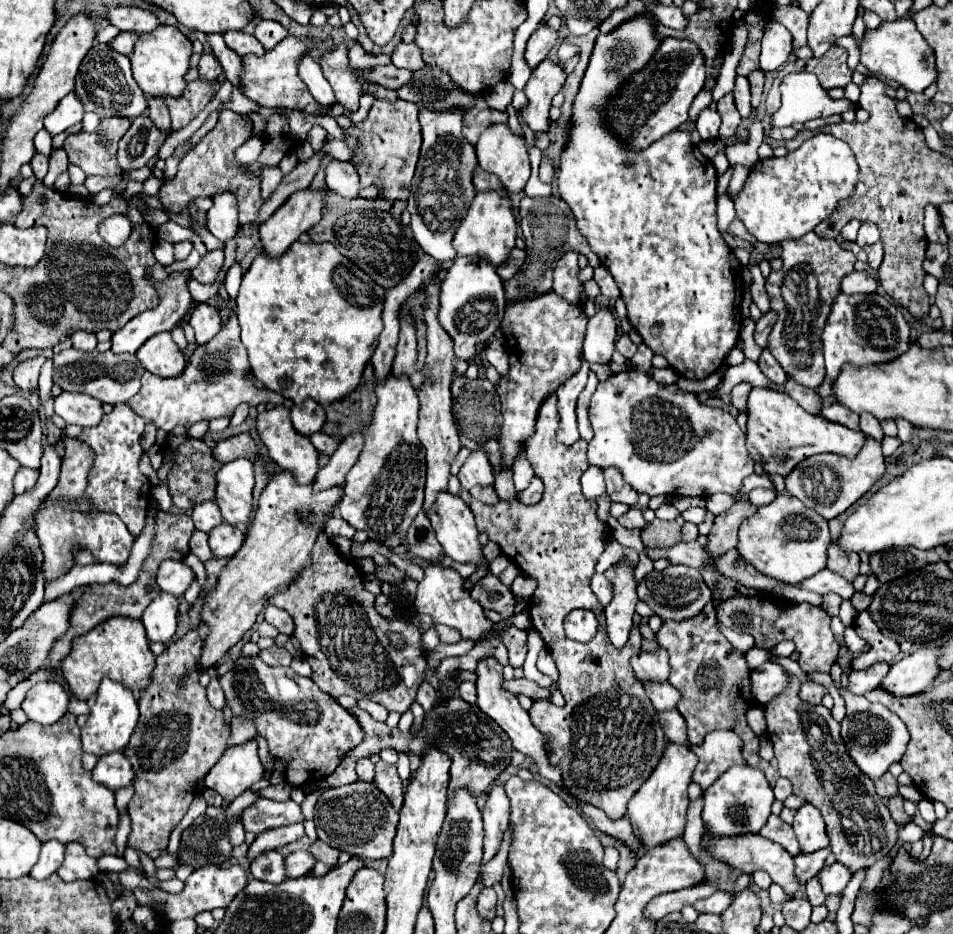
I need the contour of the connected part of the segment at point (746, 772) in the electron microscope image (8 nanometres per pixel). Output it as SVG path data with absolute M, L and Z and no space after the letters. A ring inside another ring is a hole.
M748 764L732 766L704 794L704 810L702 810L704 828L714 838L738 836L738 834L748 834L748 832L756 834L766 824L772 802L774 802L774 792L766 776L762 774L762 770L750 768Z

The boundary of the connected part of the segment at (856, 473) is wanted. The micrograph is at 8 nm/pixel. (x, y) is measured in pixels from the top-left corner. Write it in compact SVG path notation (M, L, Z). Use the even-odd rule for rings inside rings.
M866 438L864 448L852 460L840 458L836 454L820 454L800 462L786 476L786 490L798 500L802 500L804 506L816 510L826 520L832 520L844 510L848 510L856 500L860 500L872 488L872 484L884 474L884 470L886 464L884 464L880 442L876 442L874 438Z

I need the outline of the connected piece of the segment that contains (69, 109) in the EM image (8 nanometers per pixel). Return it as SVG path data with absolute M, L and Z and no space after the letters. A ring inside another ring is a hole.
M70 92L58 102L58 106L48 114L48 118L44 118L44 128L52 136L56 136L60 132L66 132L70 126L82 122L82 116L84 116L82 102L74 92Z

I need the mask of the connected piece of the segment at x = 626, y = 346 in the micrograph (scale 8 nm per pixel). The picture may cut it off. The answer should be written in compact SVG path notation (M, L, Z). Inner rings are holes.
M622 334L622 338L616 342L616 350L626 358L632 358L636 354L636 346L630 342L628 334Z

